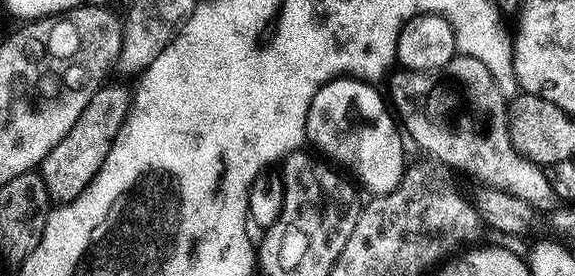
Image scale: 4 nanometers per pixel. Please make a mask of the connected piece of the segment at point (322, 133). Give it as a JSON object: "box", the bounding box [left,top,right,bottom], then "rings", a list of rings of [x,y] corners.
{"box":[305,76,407,196],"rings":[[[337,76],[321,85],[308,109],[305,118],[305,132],[308,142],[323,151],[328,160],[337,161],[345,168],[353,171],[366,189],[374,196],[385,195],[395,189],[402,179],[407,166],[403,149],[403,135],[384,99],[384,96],[373,88],[366,80],[354,79],[352,76]]]}

